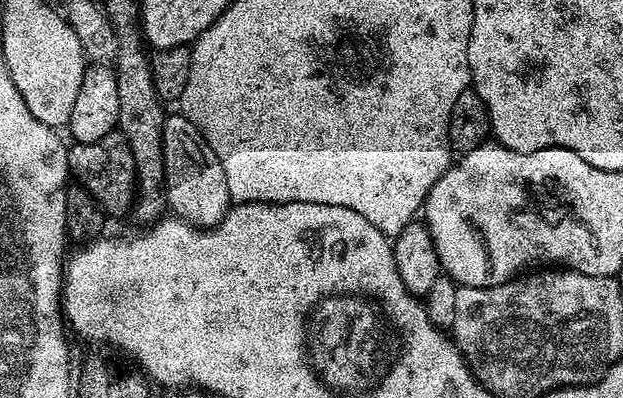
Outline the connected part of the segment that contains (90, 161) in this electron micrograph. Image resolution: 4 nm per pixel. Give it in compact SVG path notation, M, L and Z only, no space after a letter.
M120 131L107 133L107 137L99 137L99 141L74 142L72 146L68 148L72 178L88 195L93 196L102 208L107 209L110 216L121 215L124 211L126 214L132 208L137 193L137 170L135 159L131 157L131 149Z

